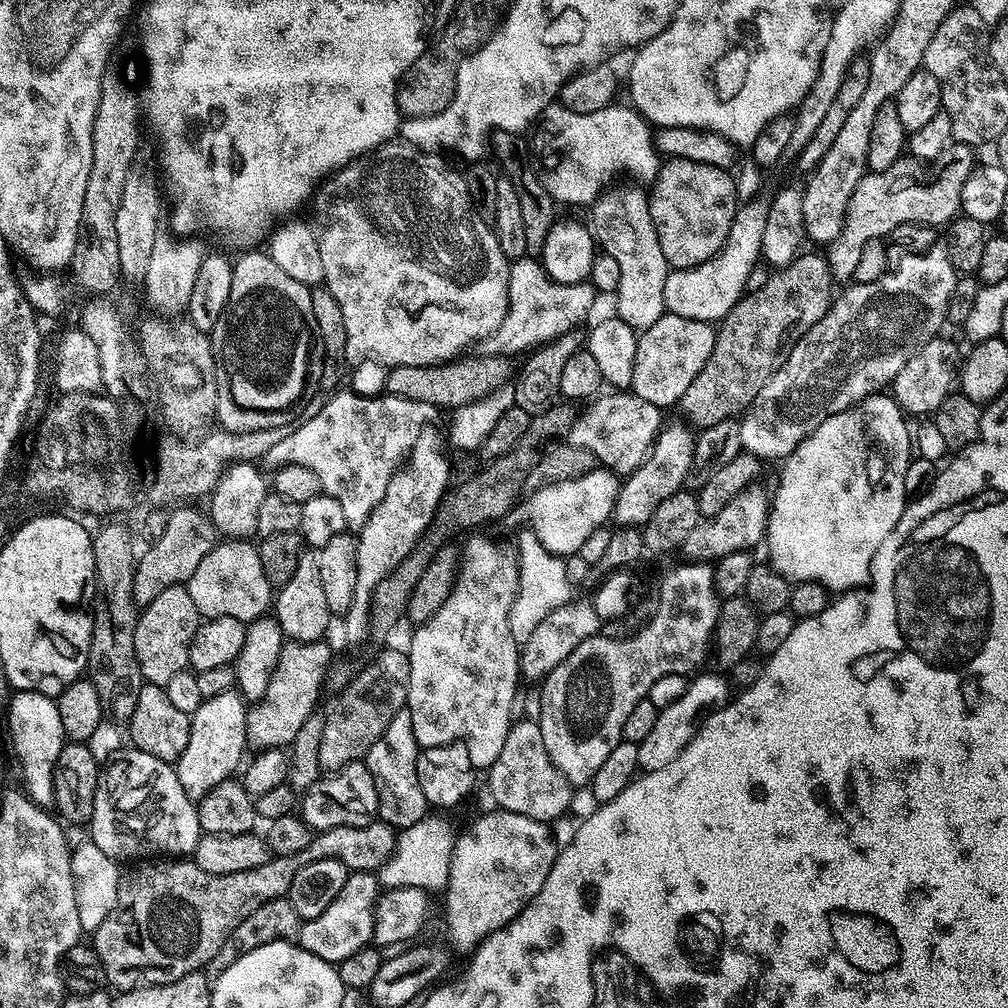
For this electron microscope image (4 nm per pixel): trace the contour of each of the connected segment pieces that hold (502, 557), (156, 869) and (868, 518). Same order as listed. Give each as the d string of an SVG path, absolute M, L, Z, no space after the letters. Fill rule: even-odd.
M472 534L467 537L467 539L469 538L468 541L463 541L456 581L450 590L450 598L446 598L446 602L442 602L442 610L438 610L438 614L434 614L434 618L430 618L430 622L419 625L413 631L416 633L413 634L412 641L406 644L408 661L410 662L410 686L408 687L406 707L410 714L410 722L414 722L414 738L421 749L440 748L443 744L452 744L455 740L464 740L465 746L468 747L469 761L467 760L467 763L473 769L487 770L492 767L492 764L498 758L498 754L502 754L502 742L506 742L508 729L514 723L512 703L516 700L516 683L521 683L522 680L520 675L521 649L511 633L511 607L514 606L520 582L517 553L512 548L510 550L506 545L499 544L496 540L491 540L488 536L480 535L484 534Z
M379 818L361 828L338 826L325 832L316 832L310 846L305 846L299 854L272 856L262 866L254 866L254 870L238 870L238 874L206 874L206 870L198 870L196 863L188 858L160 858L155 862L137 863L140 864L137 868L121 875L114 908L94 933L94 947L108 984L120 992L129 992L135 988L173 984L186 974L201 971L208 965L210 958L218 954L222 942L230 938L238 922L244 921L249 914L254 914L254 910L258 910L262 902L287 897L290 882L294 882L294 874L298 874L302 866L310 866L310 862L319 860L340 860L349 873L376 874L392 856L397 835L397 829L391 828Z
M891 395L868 396L852 407L826 418L826 422L822 422L822 426L818 426L786 457L782 464L784 469L780 472L780 481L776 484L776 492L774 488L771 493L772 509L768 515L768 531L766 533L766 549L768 548L769 556L767 559L770 561L771 568L778 574L782 574L789 582L821 584L832 594L851 592L853 588L859 588L868 583L874 554L878 554L878 546L882 546L882 542L886 542L886 538L890 538L894 526L898 526L906 507L906 501L909 499L906 494L906 470L909 460L914 456L914 436L910 431L910 424L908 428L904 419L906 419L905 411Z

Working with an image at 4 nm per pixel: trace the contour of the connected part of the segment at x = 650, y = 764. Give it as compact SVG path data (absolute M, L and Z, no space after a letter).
M718 671L703 672L689 679L682 698L677 698L676 701L670 702L670 706L660 709L650 734L646 734L646 738L642 738L642 742L638 744L641 773L662 770L662 766L674 762L674 758L678 758L678 754L682 754L684 747L695 738L697 730L704 722L704 717L709 712L716 712L719 708L727 706L730 699L729 681Z

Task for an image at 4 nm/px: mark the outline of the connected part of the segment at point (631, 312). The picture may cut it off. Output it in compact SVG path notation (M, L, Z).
M609 187L596 197L591 205L592 220L590 227L593 237L602 249L603 255L614 258L618 262L618 270L622 270L622 278L618 282L618 290L614 294L616 300L615 315L627 322L632 329L643 330L654 326L660 316L665 315L664 287L669 274L669 266L662 254L662 246L658 246L658 236L654 230L654 222L650 218L648 199L645 189Z

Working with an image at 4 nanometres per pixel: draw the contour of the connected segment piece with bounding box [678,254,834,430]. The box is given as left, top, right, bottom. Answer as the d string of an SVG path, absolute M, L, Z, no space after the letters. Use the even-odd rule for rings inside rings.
M804 254L797 255L795 260L784 266L777 267L771 273L768 281L761 288L753 288L745 291L744 295L734 307L726 313L724 319L719 321L716 328L716 341L714 342L714 350L710 350L710 358L706 358L706 366L702 366L702 370L698 370L698 378L694 378L694 382L690 382L686 394L682 394L678 411L693 424L693 429L699 430L701 428L709 428L718 422L726 422L733 418L739 417L750 405L754 402L754 398L758 398L758 390L762 390L762 386L766 386L766 382L770 377L776 373L778 368L786 362L786 358L790 354L790 350L796 345L800 339L810 330L810 326L814 326L826 314L826 310L832 305L834 299L834 291L832 292L832 284L834 285L834 277L827 259L823 255L820 256L804 256Z

